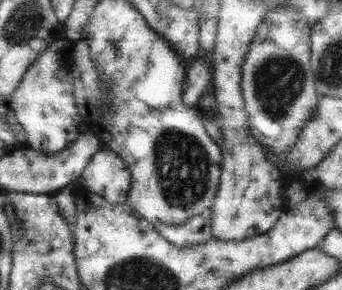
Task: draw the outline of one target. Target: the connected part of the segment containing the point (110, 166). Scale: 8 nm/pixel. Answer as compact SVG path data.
M102 147L84 168L84 186L110 203L125 203L131 185L129 166L121 156Z

